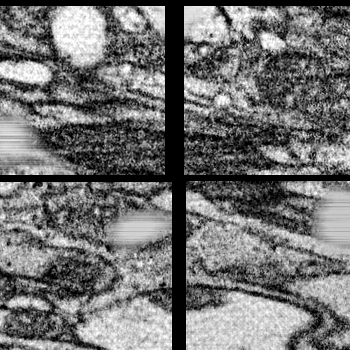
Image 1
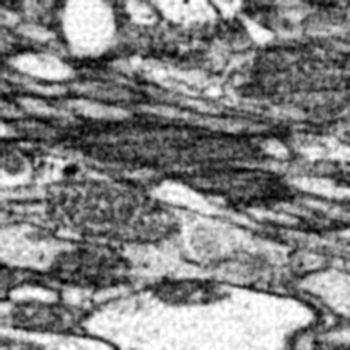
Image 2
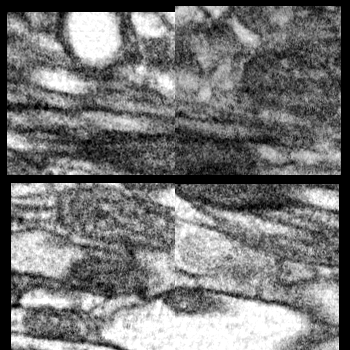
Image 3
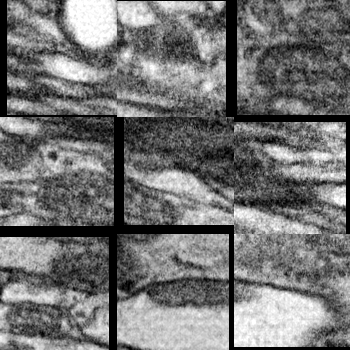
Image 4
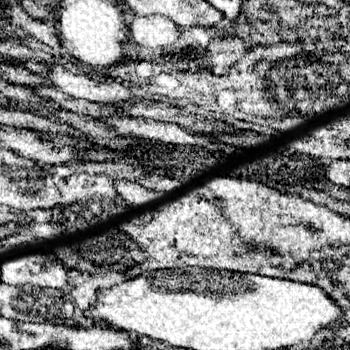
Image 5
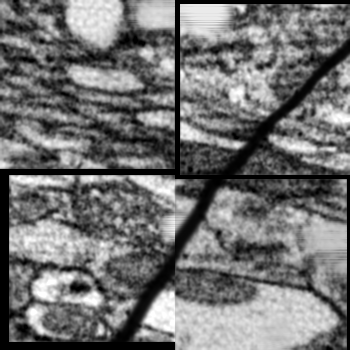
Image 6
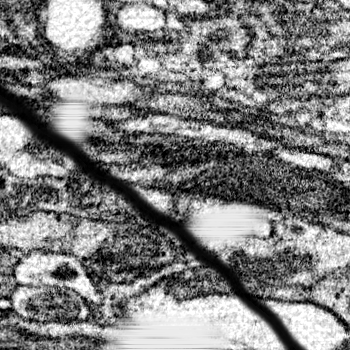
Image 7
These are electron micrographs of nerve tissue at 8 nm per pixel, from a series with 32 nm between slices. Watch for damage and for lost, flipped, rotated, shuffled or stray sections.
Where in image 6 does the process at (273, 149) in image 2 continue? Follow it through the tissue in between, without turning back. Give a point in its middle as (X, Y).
(297, 147)

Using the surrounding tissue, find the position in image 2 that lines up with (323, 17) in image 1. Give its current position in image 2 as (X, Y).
(315, 11)

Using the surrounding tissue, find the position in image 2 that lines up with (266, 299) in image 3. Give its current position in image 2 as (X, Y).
(278, 291)

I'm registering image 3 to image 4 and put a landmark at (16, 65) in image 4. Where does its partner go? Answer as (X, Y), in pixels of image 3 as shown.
(15, 78)

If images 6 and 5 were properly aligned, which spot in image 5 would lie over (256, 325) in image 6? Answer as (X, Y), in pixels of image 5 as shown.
(265, 321)

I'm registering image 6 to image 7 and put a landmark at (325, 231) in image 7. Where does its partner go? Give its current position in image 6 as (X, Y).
(313, 216)

